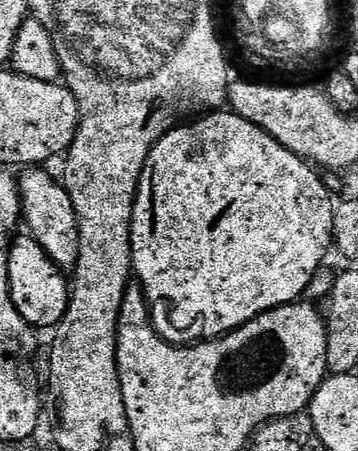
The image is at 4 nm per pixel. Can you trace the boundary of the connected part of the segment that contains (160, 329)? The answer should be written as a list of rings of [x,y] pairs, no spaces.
[[[224,112],[205,113],[159,138],[152,145],[152,151],[149,152],[144,165],[147,180],[140,181],[136,189],[132,209],[132,273],[148,299],[148,312],[153,328],[164,341],[172,343],[173,346],[186,346],[209,338],[218,338],[221,334],[228,334],[242,324],[254,320],[259,314],[297,301],[303,295],[300,293],[311,284],[316,269],[323,264],[324,257],[333,245],[333,203],[328,202],[328,190],[319,178],[321,175],[294,152],[282,148],[282,144],[262,132],[262,128],[250,124],[250,120],[231,112],[220,113]]]

